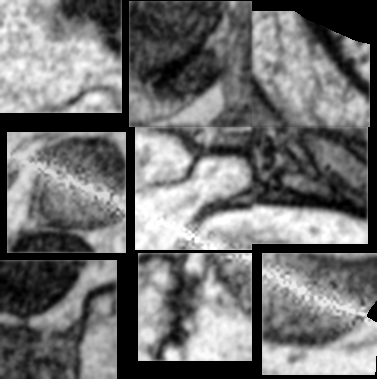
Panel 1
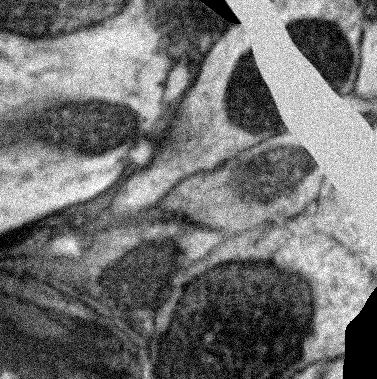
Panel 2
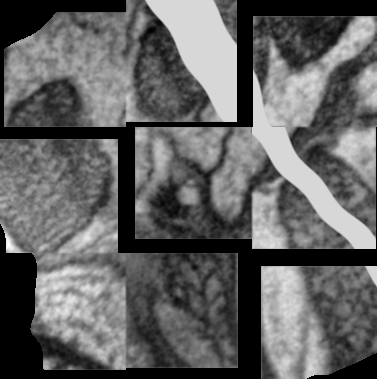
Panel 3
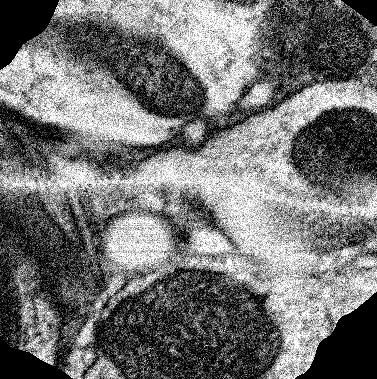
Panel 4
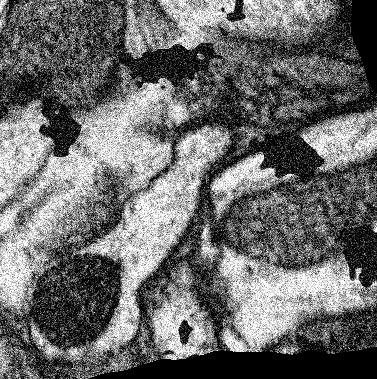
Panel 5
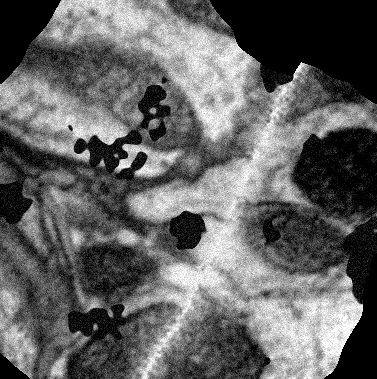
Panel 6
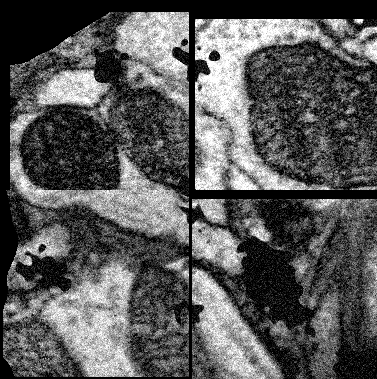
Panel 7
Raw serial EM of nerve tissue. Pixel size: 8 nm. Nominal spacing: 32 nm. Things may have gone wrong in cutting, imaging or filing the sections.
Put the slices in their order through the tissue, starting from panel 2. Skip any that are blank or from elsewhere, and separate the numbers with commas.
2, 4, 6, 7, 3, 5, 1

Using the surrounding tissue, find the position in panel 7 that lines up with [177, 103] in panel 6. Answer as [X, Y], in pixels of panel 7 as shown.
[139, 303]

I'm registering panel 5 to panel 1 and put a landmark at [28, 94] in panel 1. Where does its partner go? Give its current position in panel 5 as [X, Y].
[2, 179]

